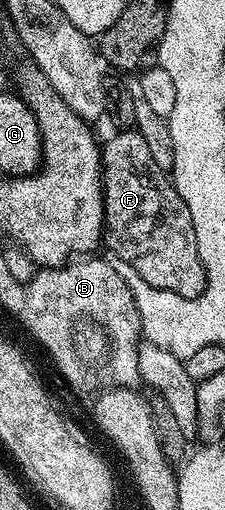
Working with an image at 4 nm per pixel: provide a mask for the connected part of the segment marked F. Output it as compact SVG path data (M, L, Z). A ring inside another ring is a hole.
M119 130L114 133L116 136L111 136L102 145L101 151L103 154L103 238L102 243L107 244L107 248L116 256L116 261L124 260L131 267L130 271L138 276L140 281L154 288L160 288L166 292L177 294L181 298L197 298L203 291L207 289L207 271L203 265L203 259L199 253L199 238L195 233L195 223L189 214L189 206L185 206L185 202L181 198L181 194L177 194L175 185L172 184L170 175L163 172L160 166L153 162L153 155L149 152L148 143L145 138L136 130Z

